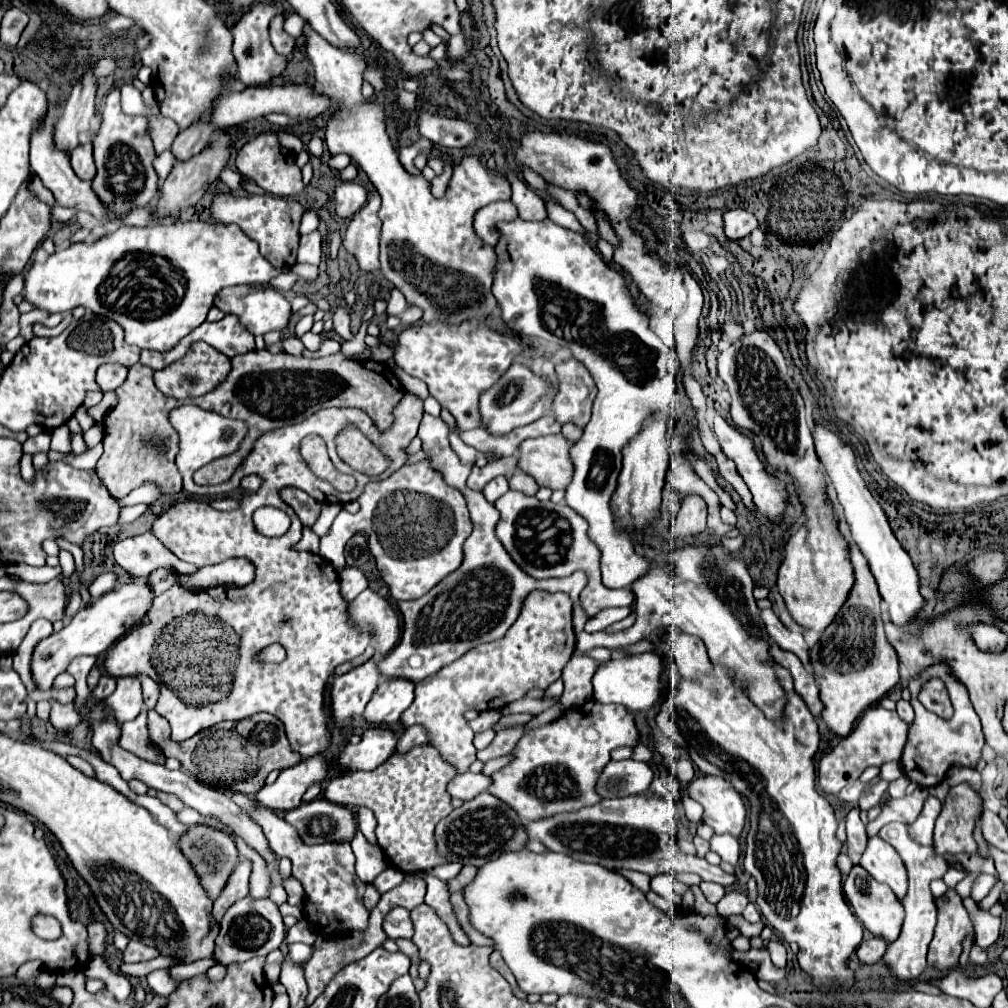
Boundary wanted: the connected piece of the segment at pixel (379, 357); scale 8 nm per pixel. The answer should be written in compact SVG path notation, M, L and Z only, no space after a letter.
M382 345L382 347L370 347L371 349L371 355L370 359L371 361L386 361L390 355L394 355L394 347L390 347L390 345Z

